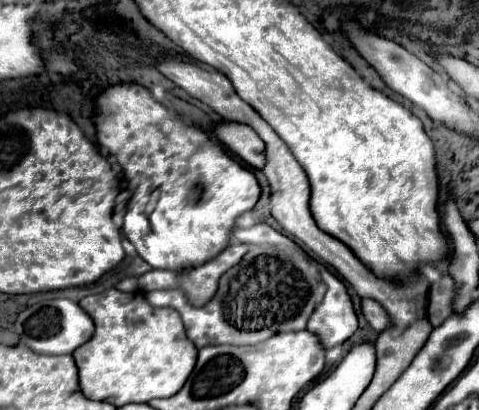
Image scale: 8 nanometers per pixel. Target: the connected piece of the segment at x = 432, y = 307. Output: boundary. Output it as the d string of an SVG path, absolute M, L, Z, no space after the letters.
M443 276L441 280L431 284L427 316L433 326L439 326L445 318L451 316L451 300L453 300L453 278Z

